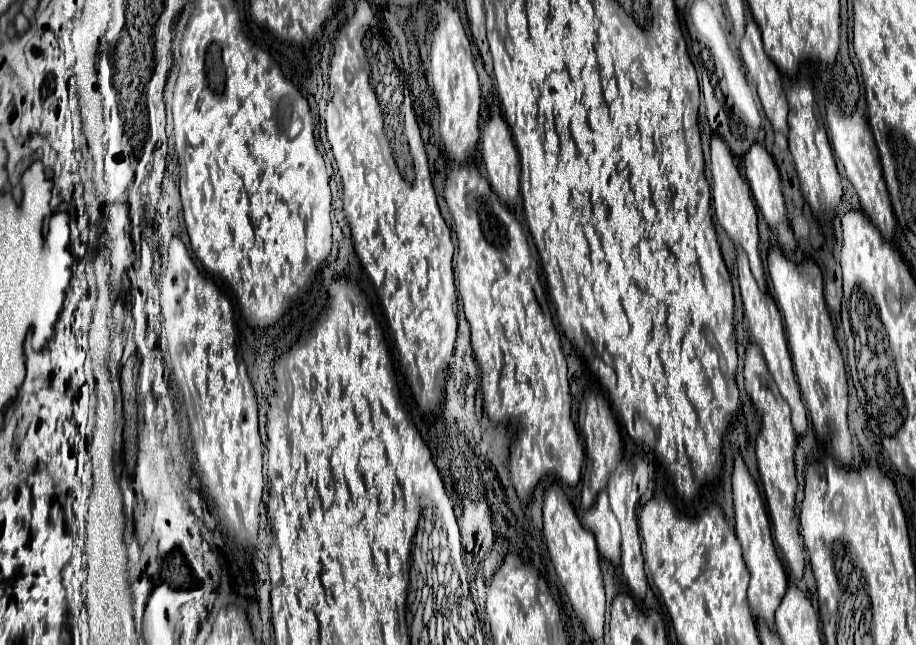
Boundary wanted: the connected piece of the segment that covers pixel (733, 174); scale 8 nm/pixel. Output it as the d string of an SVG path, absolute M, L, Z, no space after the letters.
M712 136L710 152L712 152L712 206L716 212L716 218L720 226L726 230L726 234L732 238L732 242L746 250L752 274L758 286L766 292L766 276L764 276L764 268L762 268L762 260L758 252L758 212L756 212L756 204L750 194L750 186L742 180L734 164L734 156L728 144L720 136Z

